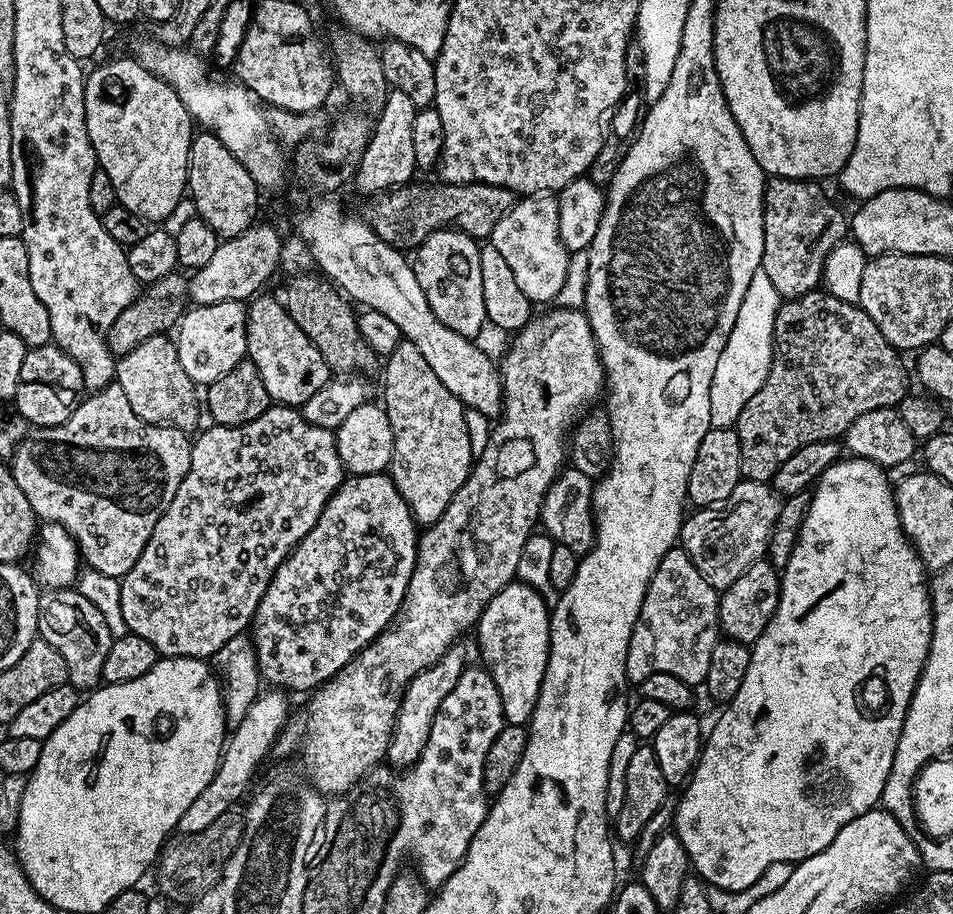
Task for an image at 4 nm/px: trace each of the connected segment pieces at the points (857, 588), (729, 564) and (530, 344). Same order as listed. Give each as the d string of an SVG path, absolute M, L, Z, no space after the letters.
M849 455L830 465L811 489L812 501L806 510L806 518L790 554L790 562L786 562L782 570L776 612L770 618L766 630L751 645L749 669L746 670L745 681L739 687L738 694L723 705L724 713L717 718L716 725L709 732L707 729L700 759L683 785L684 793L676 804L676 837L682 842L695 875L705 885L720 888L724 892L746 890L754 886L754 882L764 880L768 868L774 866L774 862L795 865L826 850L842 826L854 822L854 818L871 812L880 804L880 795L894 762L900 731L928 657L932 633L932 598L926 569L916 553L916 547L902 530L896 509L894 484L888 481L888 476L889 473L880 465L866 458Z
M741 478L730 498L722 498L722 502L714 506L697 508L685 519L680 528L679 547L684 549L690 562L698 566L698 574L702 574L710 586L718 590L734 586L738 577L767 553L770 530L774 530L774 522L778 522L781 503L782 497L772 489L771 483Z
M556 306L548 311L552 310L553 312L548 312L545 316L537 315L535 318L529 320L525 328L521 328L519 332L511 337L512 345L509 346L508 353L504 356L504 361L501 362L500 360L498 364L500 382L503 385L503 413L499 417L498 423L491 429L491 437L488 445L480 456L475 457L472 472L469 474L467 482L460 487L458 494L454 494L454 498L450 502L450 506L446 506L442 518L438 518L436 523L425 531L428 532L425 536L423 533L419 537L418 547L416 549L416 569L412 571L408 589L404 595L404 600L400 604L400 609L396 611L395 618L393 618L391 624L376 639L371 640L357 656L353 656L351 662L340 673L333 676L332 679L327 680L325 684L320 685L319 688L315 689L307 697L307 699L309 698L308 705L297 716L295 713L288 720L279 735L279 739L275 743L275 755L288 756L291 752L300 751L300 760L308 767L308 773L306 773L307 779L318 792L325 794L343 794L348 792L387 757L388 744L392 740L392 727L396 721L396 715L400 709L400 699L404 696L406 686L423 668L429 668L434 662L438 662L438 658L442 658L442 654L446 654L449 648L461 639L460 632L466 631L468 627L471 629L477 623L480 615L483 614L484 607L490 603L491 599L506 585L517 579L520 571L520 562L526 556L524 547L527 546L528 539L532 536L532 527L537 527L540 519L540 507L544 501L544 496L565 467L566 441L569 439L572 429L580 423L585 413L595 405L592 403L599 396L601 399L602 393L606 388L604 367L600 361L600 351L596 345L594 334L590 330L590 322L587 316L578 308Z

